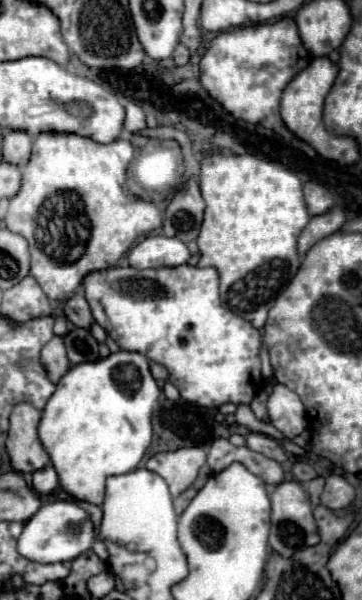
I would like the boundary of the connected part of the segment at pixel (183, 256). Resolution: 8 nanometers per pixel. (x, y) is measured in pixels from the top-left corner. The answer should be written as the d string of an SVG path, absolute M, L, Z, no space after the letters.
M153 235L143 239L129 251L129 265L133 269L157 269L157 267L177 267L189 261L189 249L181 239Z

